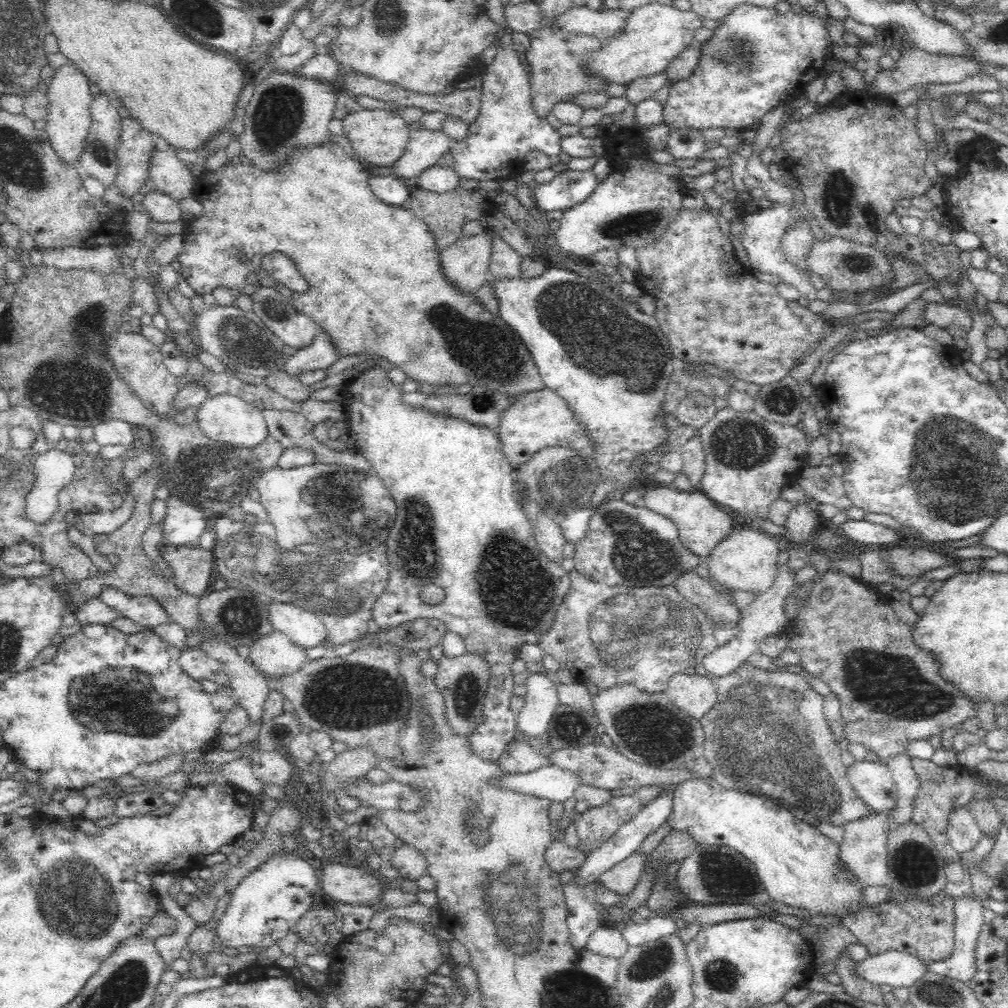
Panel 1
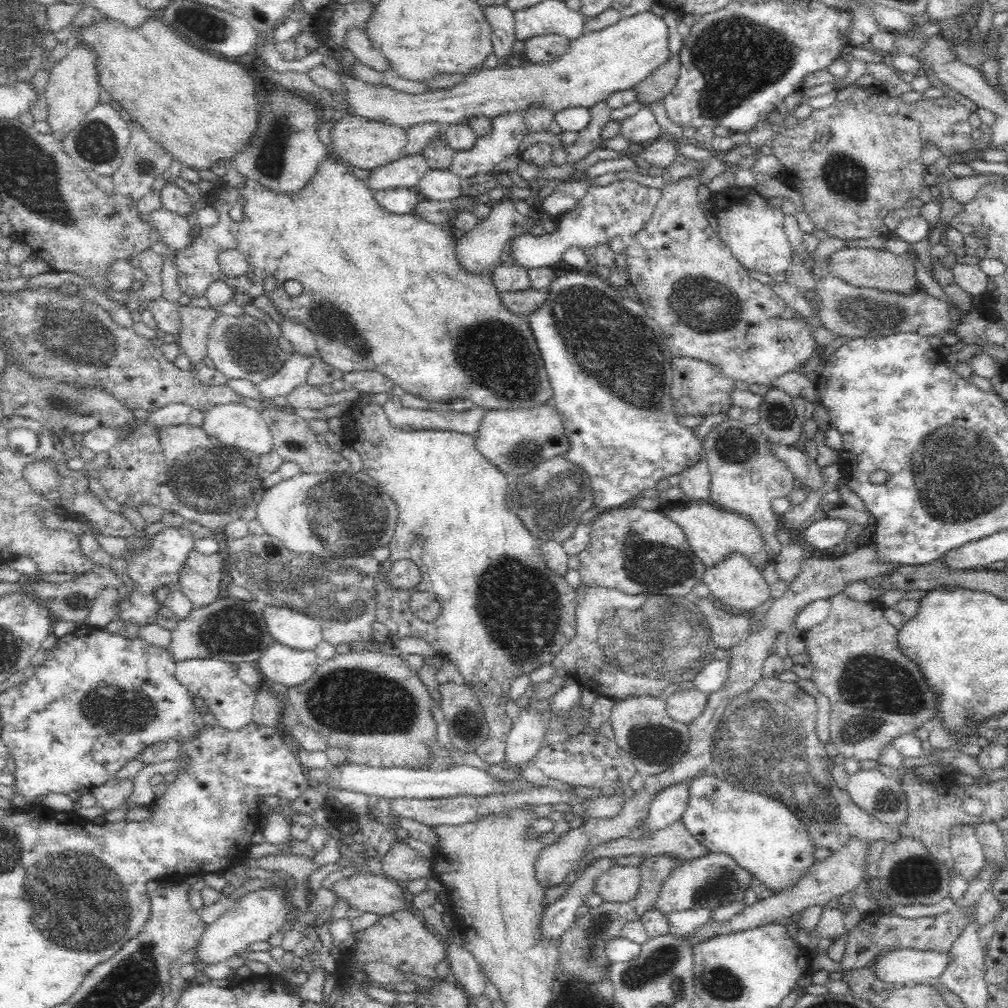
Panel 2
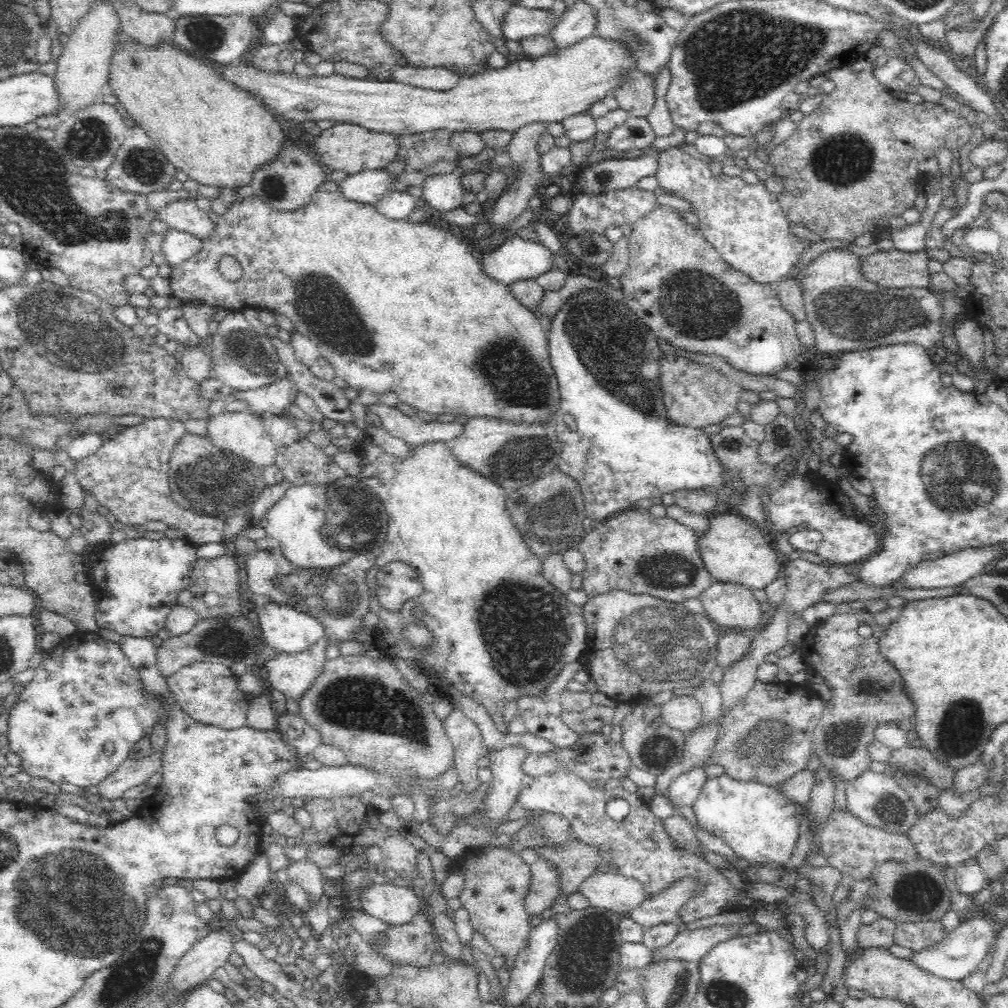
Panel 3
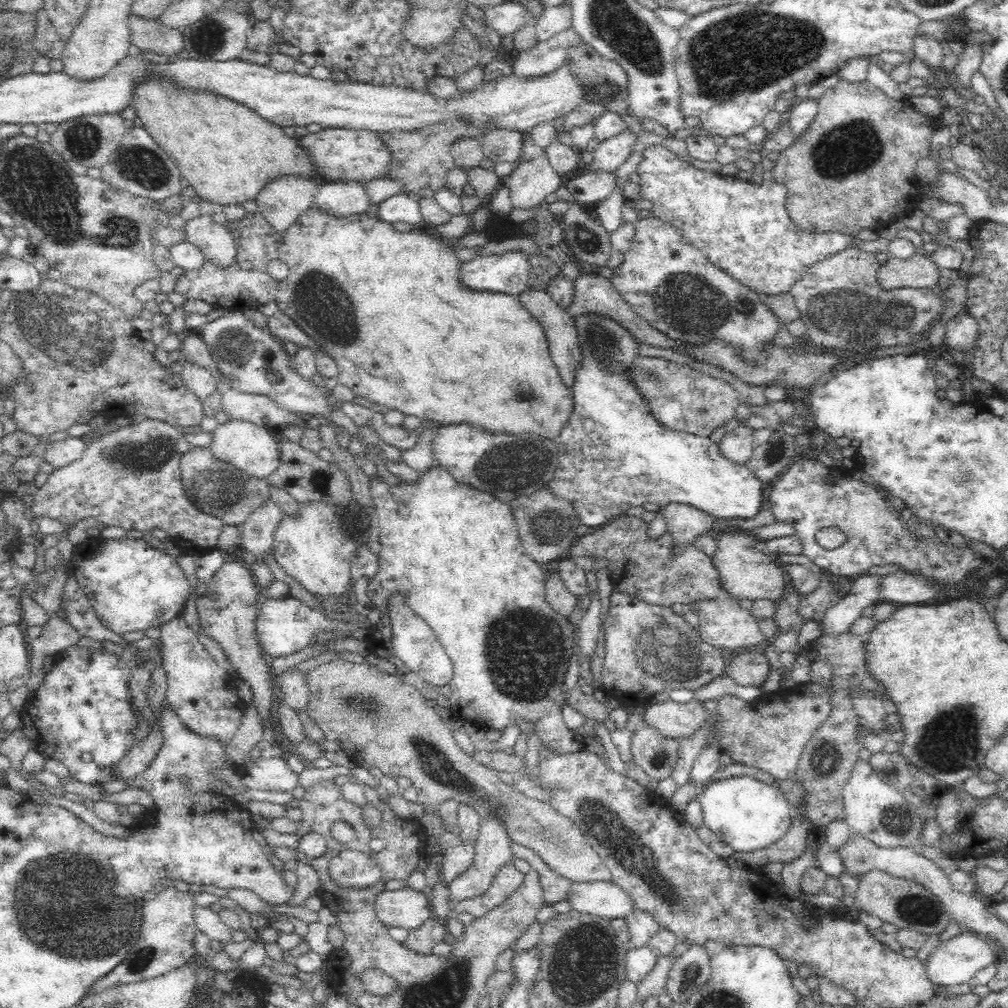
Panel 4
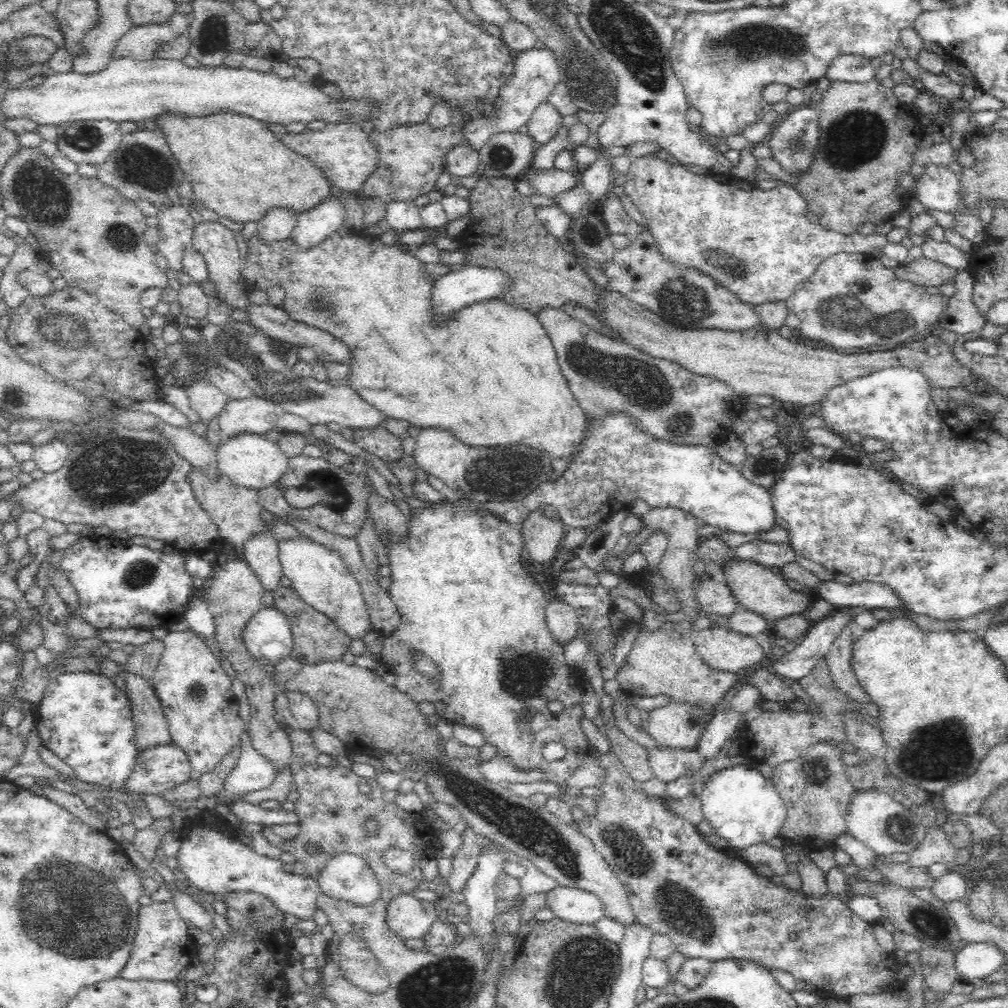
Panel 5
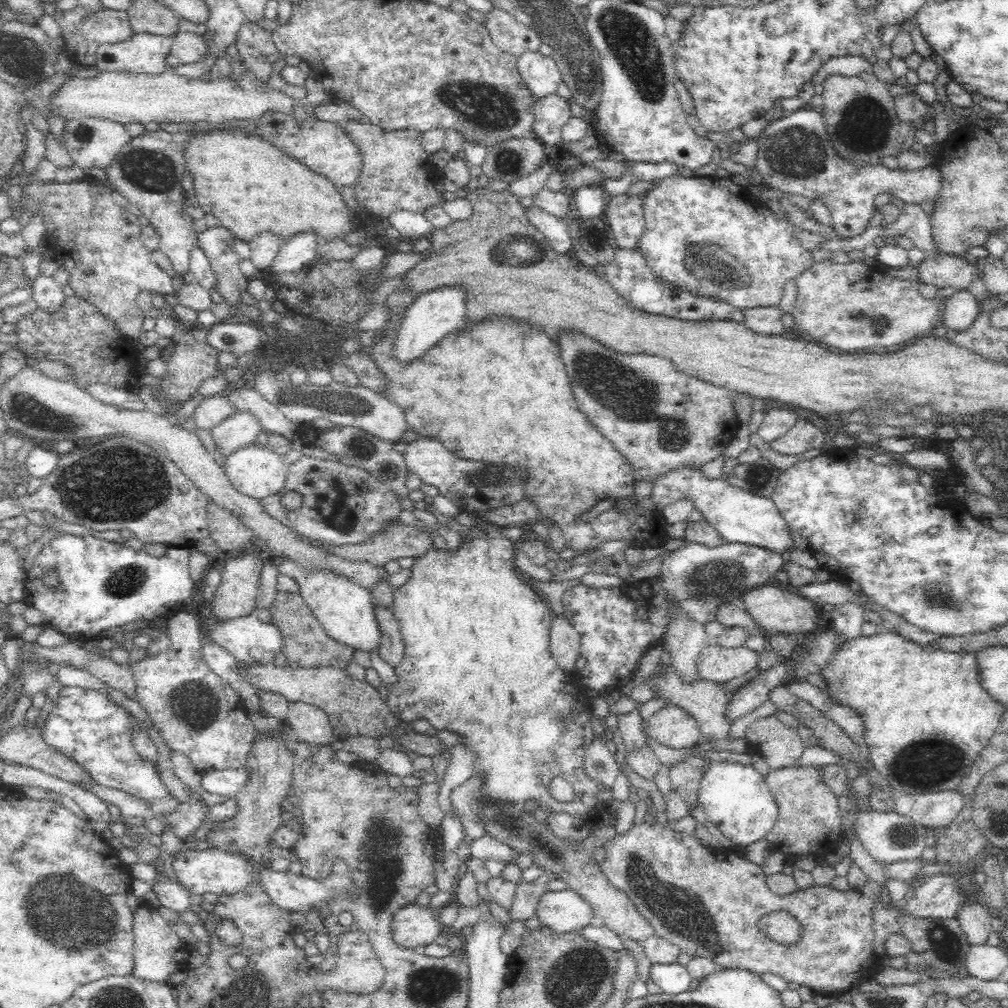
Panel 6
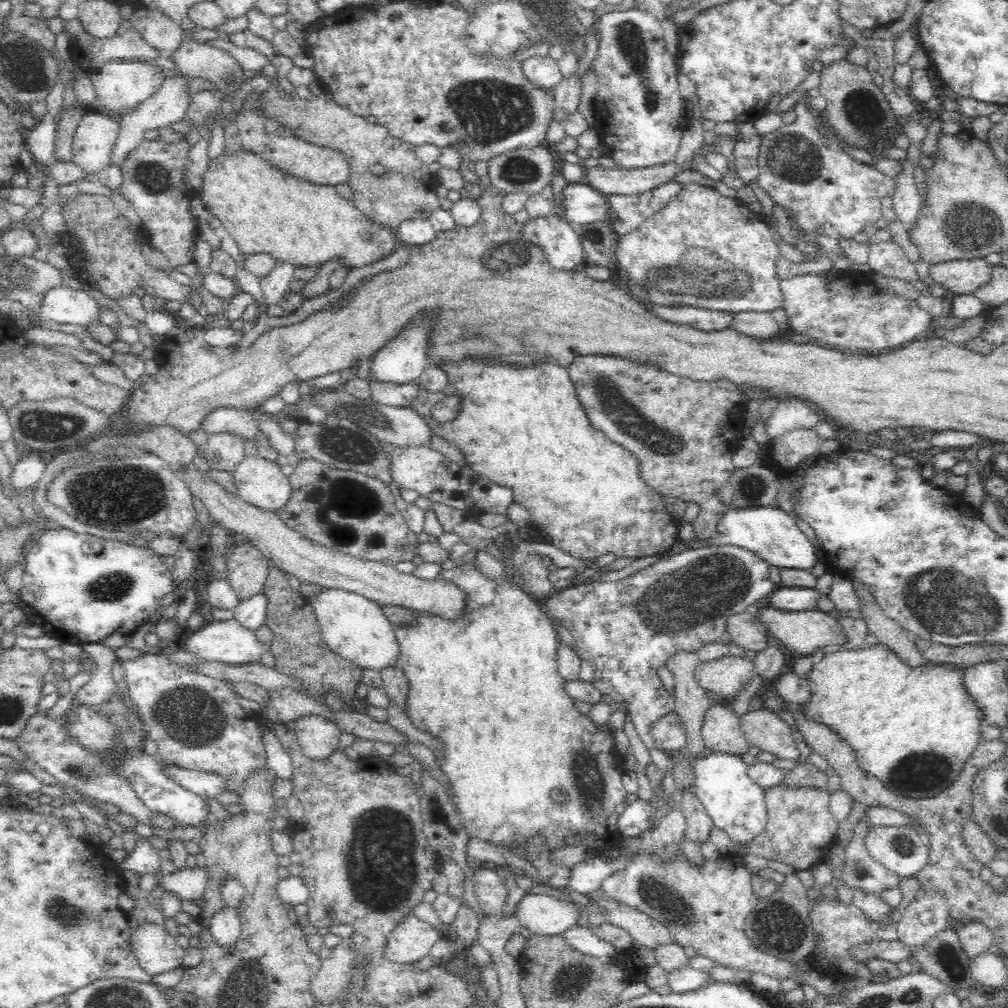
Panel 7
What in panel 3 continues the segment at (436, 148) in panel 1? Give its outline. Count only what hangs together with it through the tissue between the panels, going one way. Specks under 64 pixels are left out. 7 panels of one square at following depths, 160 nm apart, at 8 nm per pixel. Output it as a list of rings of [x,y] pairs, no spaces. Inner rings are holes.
[[[365,170],[338,181],[337,189],[346,200],[373,205],[388,191],[390,181],[391,178],[385,170]]]

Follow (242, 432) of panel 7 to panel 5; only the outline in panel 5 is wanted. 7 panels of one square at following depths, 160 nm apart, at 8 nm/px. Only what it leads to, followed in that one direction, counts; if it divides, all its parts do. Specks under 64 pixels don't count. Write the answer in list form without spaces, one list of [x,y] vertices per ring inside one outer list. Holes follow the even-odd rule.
[[[204,376],[184,385],[184,388],[190,407],[202,424],[208,424],[212,419],[216,419],[227,406],[227,396]]]

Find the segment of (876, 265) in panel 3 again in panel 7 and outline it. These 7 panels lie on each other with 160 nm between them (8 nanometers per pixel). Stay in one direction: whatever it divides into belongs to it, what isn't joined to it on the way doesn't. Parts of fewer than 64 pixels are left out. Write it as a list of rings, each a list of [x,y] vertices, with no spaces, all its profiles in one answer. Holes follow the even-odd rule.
[[[984,258],[950,260],[929,268],[934,284],[942,284],[955,295],[971,294],[993,280],[994,265]]]

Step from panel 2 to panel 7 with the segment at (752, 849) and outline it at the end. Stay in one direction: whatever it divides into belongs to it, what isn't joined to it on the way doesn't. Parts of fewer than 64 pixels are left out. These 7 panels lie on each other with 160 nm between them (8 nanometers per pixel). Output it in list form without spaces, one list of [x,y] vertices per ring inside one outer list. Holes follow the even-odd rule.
[[[708,752],[695,765],[695,796],[705,807],[716,828],[728,833],[734,844],[754,840],[766,826],[765,790],[747,774],[749,765],[742,758],[722,752]]]

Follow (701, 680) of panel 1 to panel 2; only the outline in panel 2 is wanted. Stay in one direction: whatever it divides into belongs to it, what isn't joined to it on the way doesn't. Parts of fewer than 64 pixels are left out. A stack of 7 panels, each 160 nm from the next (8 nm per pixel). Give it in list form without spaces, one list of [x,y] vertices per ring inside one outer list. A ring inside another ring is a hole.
[[[697,688],[670,689],[665,695],[667,711],[670,718],[684,724],[693,723],[706,708],[709,695]]]

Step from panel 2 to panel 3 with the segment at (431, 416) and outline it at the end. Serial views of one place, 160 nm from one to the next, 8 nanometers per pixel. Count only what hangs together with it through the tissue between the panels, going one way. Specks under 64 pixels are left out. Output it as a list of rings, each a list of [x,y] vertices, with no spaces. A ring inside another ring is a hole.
[[[381,403],[374,406],[366,405],[365,410],[366,413],[378,416],[378,419],[382,421],[382,429],[390,436],[415,447],[432,443],[447,443],[464,428],[460,420],[448,424],[438,421],[424,422],[420,418],[409,417],[398,409]]]

